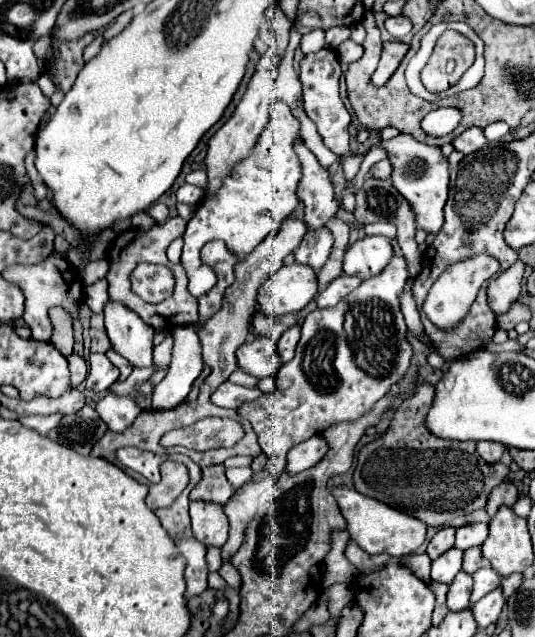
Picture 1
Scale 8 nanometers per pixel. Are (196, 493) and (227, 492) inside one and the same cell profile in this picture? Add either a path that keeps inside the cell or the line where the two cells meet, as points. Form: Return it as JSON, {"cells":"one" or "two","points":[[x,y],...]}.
{"cells":"one","points":[[212,488]]}

